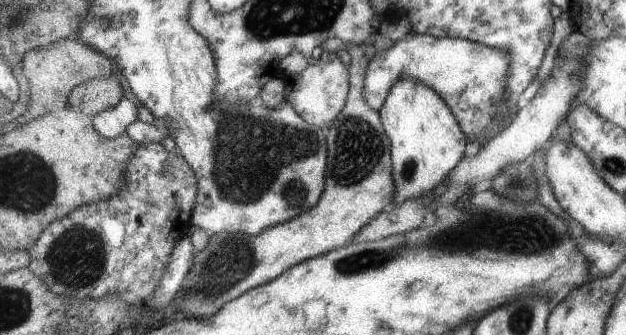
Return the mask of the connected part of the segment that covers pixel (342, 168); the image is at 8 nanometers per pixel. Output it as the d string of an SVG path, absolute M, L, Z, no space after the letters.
M360 44L347 45L351 57L351 91L342 114L329 129L330 171L326 175L322 199L310 211L274 225L258 236L227 232L209 234L208 245L198 251L178 299L180 309L190 317L210 317L226 303L274 281L292 267L346 247L366 225L391 208L396 195L391 141L380 112L372 109L364 99L369 60L362 48Z

